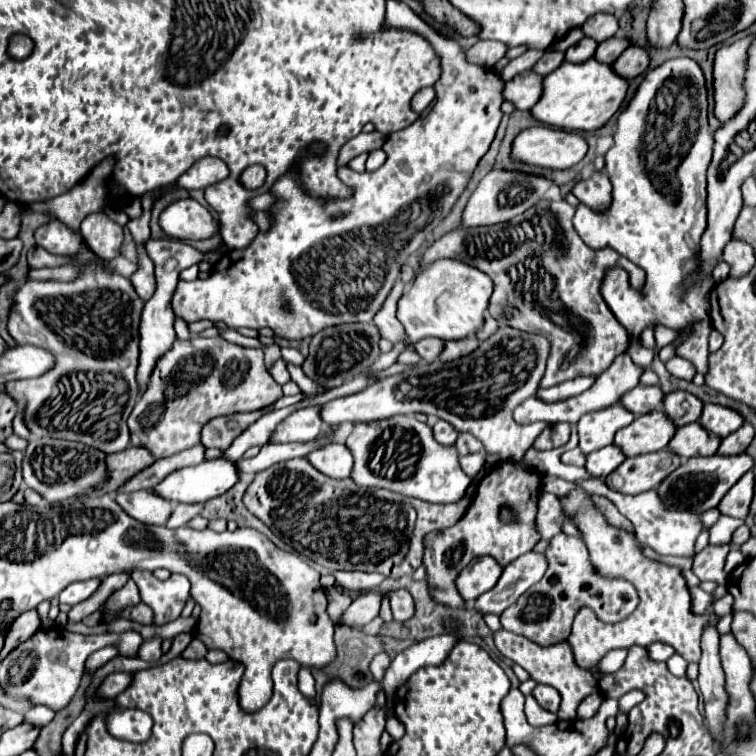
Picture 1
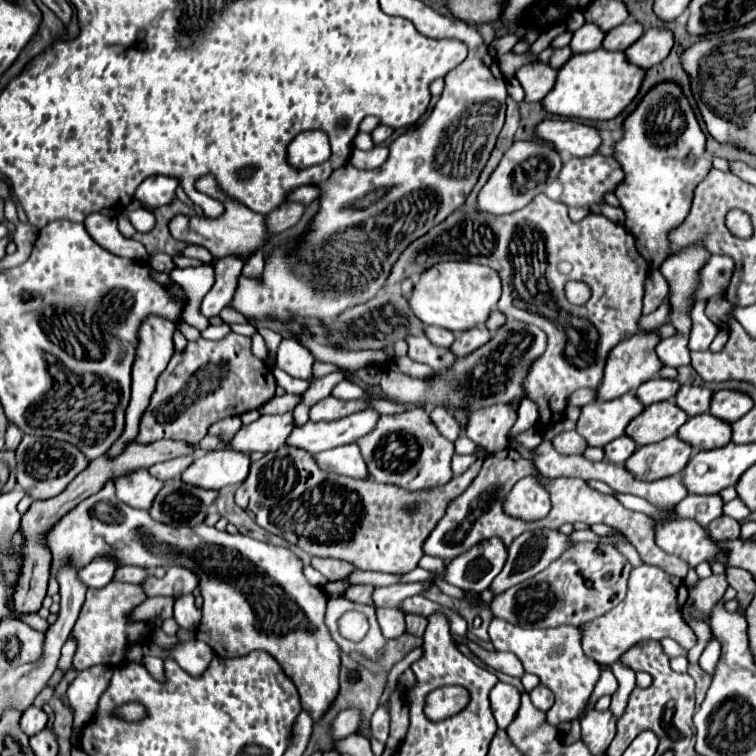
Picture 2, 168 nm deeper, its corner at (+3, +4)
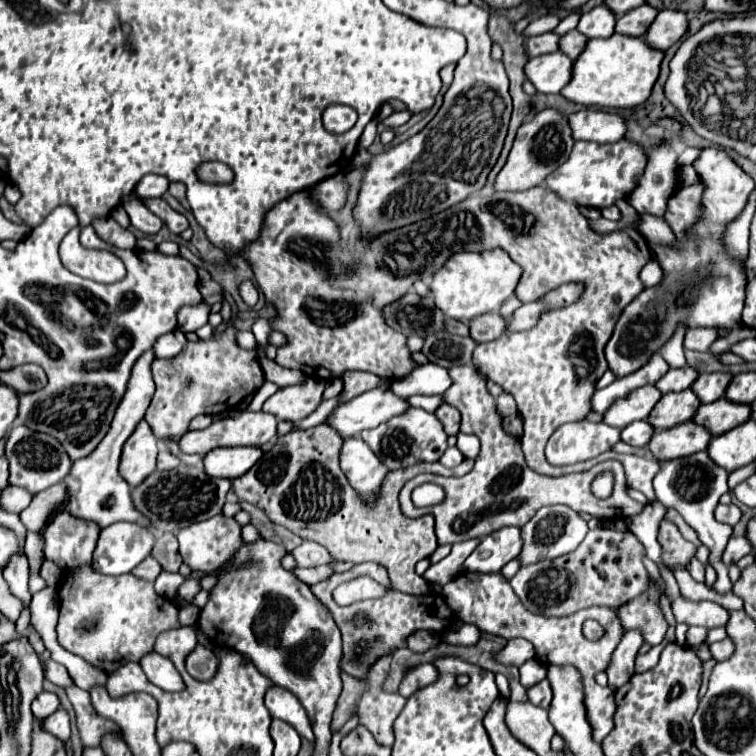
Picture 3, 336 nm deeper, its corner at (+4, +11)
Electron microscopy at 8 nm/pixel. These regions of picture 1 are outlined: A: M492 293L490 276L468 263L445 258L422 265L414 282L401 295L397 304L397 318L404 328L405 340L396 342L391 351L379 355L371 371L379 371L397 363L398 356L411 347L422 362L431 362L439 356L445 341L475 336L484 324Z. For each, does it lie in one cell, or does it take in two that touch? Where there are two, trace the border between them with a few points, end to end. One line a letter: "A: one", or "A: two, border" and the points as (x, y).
A: two, border (443, 342), (436, 337), (425, 337), (417, 340), (411, 346)

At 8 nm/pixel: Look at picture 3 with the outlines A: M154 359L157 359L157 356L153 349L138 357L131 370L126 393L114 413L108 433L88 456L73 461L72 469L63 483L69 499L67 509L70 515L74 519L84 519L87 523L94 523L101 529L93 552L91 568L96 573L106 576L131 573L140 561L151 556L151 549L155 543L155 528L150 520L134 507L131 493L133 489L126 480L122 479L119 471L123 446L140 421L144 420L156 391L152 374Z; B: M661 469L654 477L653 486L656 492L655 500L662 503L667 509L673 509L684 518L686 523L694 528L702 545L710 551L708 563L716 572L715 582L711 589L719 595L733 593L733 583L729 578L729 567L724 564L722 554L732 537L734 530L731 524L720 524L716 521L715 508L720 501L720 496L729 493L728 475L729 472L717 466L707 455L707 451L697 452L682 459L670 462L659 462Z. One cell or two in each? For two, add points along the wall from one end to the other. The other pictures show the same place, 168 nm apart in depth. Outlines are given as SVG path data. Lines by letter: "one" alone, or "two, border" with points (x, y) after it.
A: two, border (101, 529), (110, 523), (129, 521), (154, 532)
B: one

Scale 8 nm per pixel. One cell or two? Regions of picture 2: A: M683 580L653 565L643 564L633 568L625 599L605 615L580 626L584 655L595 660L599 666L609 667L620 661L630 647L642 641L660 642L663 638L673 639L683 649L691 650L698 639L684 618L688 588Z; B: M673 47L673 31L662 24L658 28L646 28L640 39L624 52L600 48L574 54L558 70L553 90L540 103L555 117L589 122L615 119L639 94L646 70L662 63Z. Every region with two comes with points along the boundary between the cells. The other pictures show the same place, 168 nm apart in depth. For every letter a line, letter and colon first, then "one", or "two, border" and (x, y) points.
A: one
B: two, border (624, 51), (631, 62), (646, 69)

